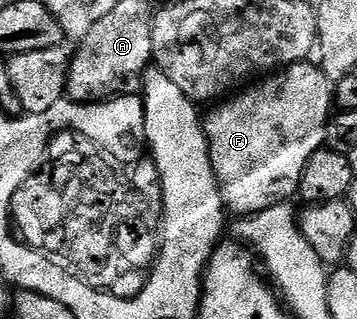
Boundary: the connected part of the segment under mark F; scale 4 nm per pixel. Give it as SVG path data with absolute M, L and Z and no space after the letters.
M313 62L292 64L289 68L266 75L249 87L241 90L246 92L238 91L218 103L214 107L218 108L203 120L211 166L215 170L221 200L225 204L226 213L233 215L234 212L237 218L254 216L276 204L292 201L292 196L298 195L307 158L311 158L311 154L324 145L325 127L335 104L335 92L330 80Z

